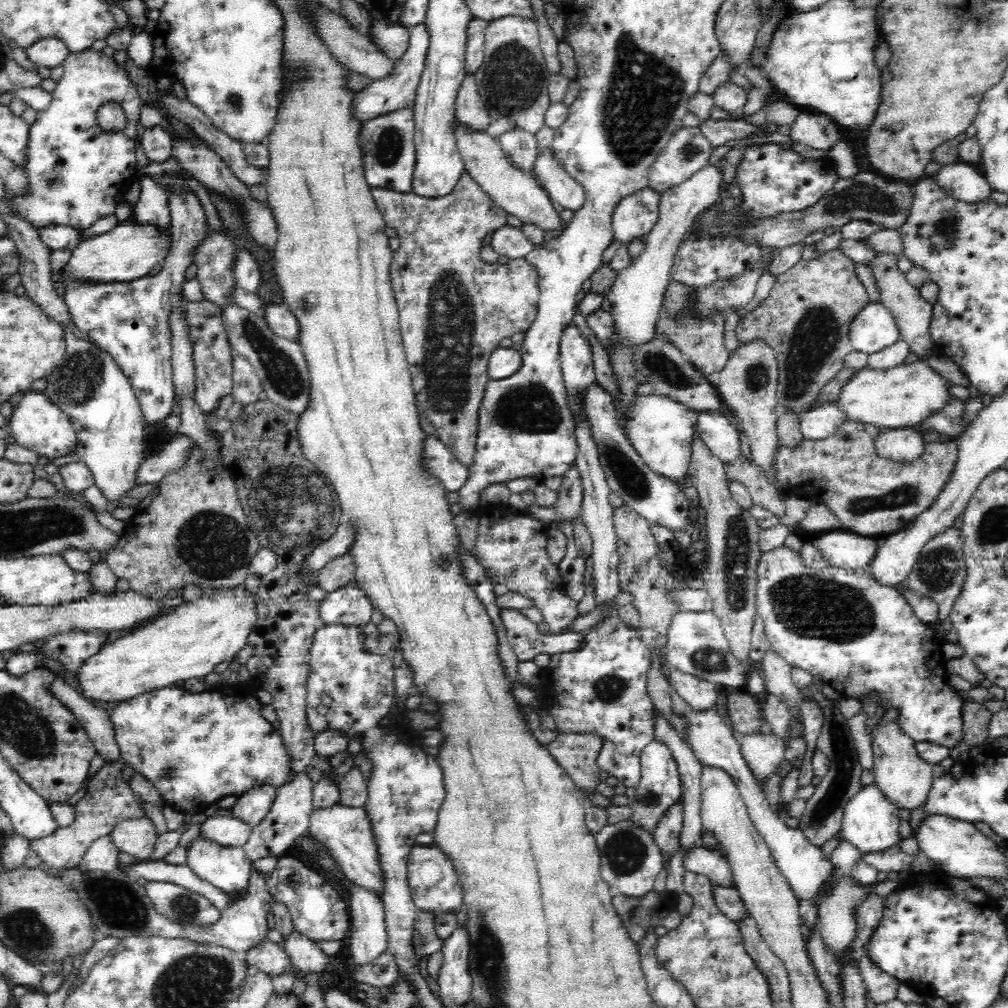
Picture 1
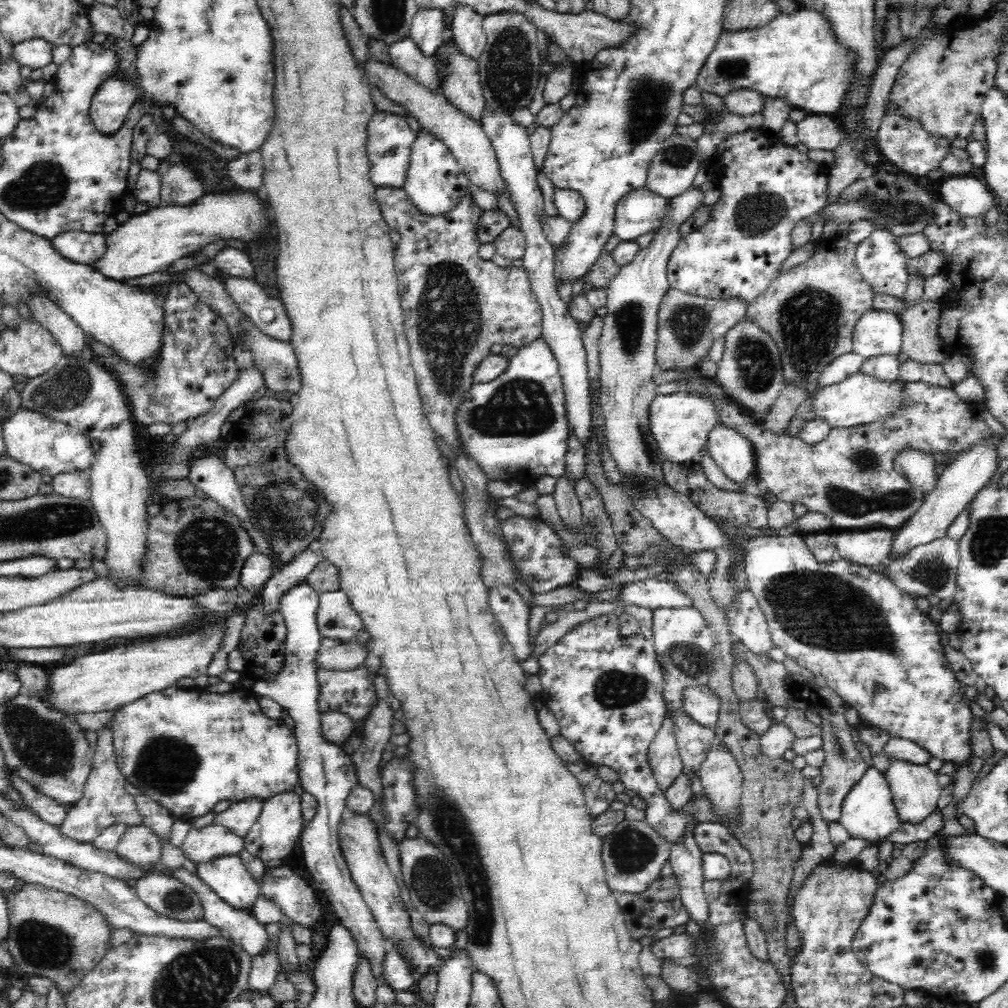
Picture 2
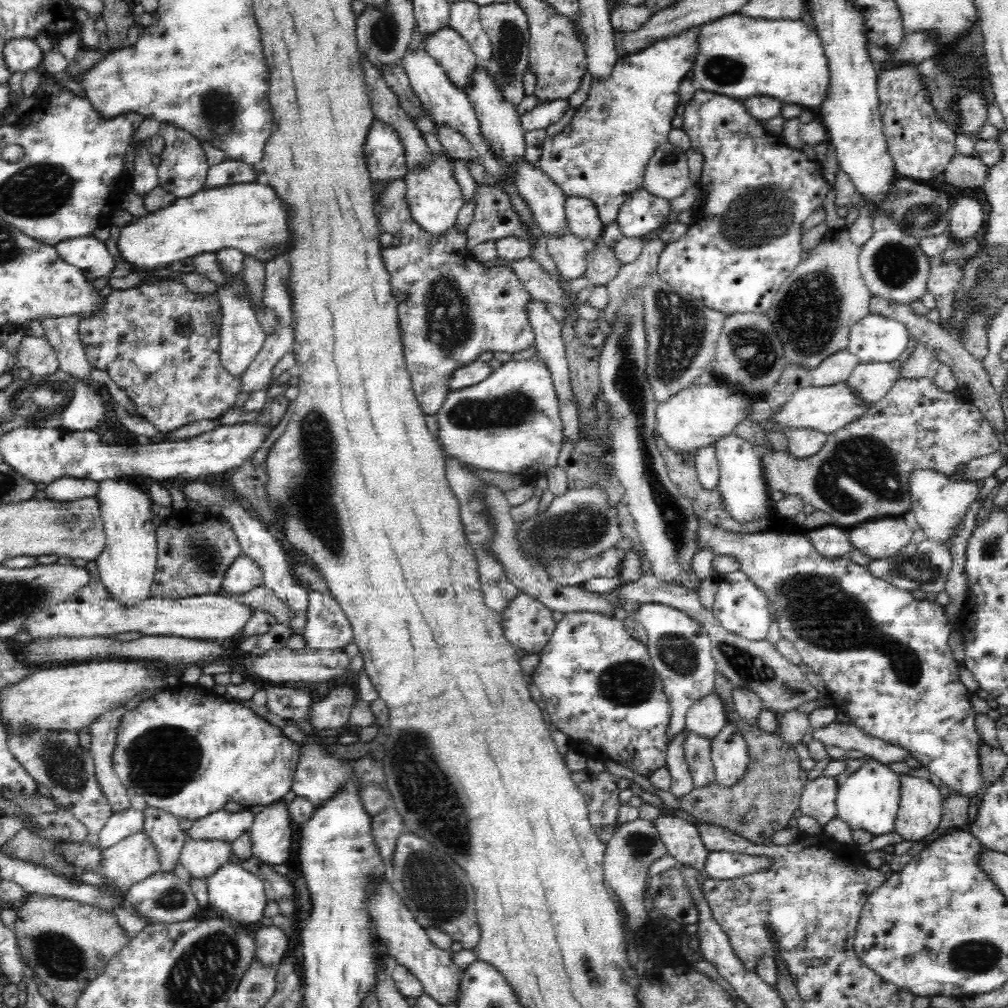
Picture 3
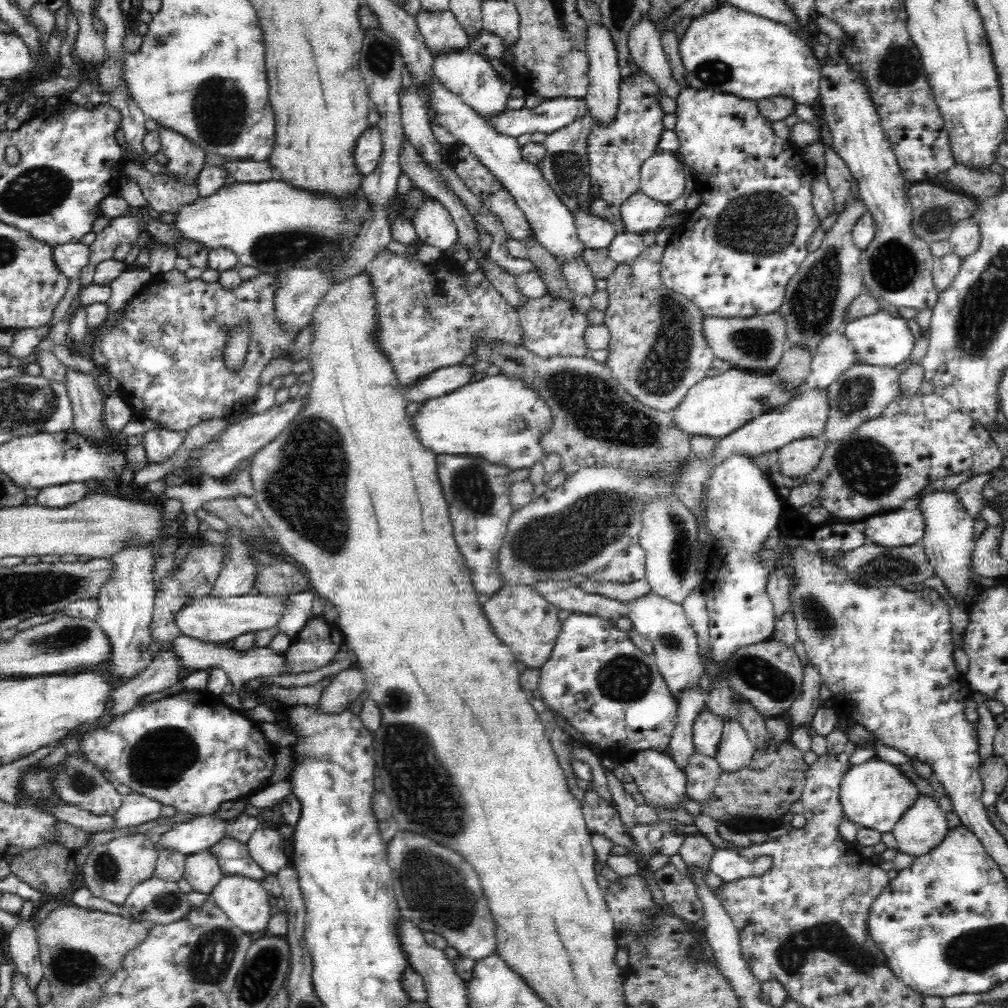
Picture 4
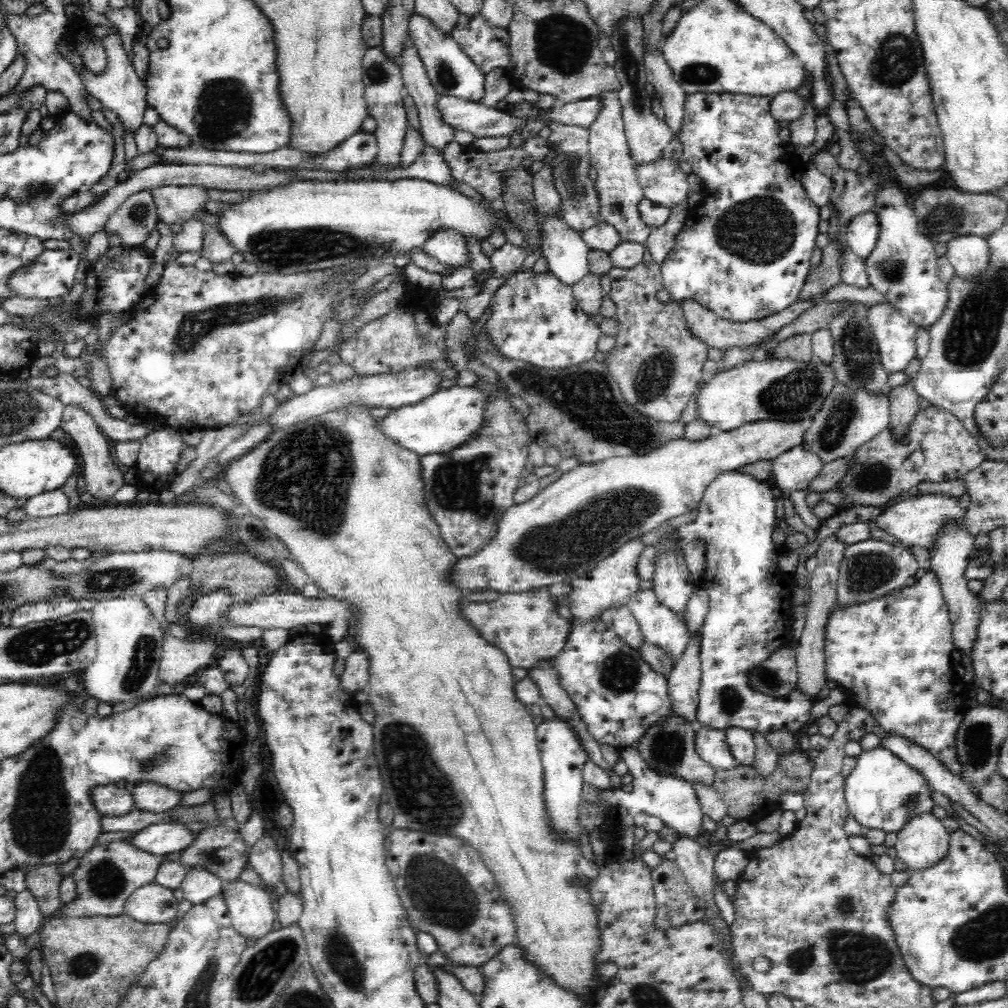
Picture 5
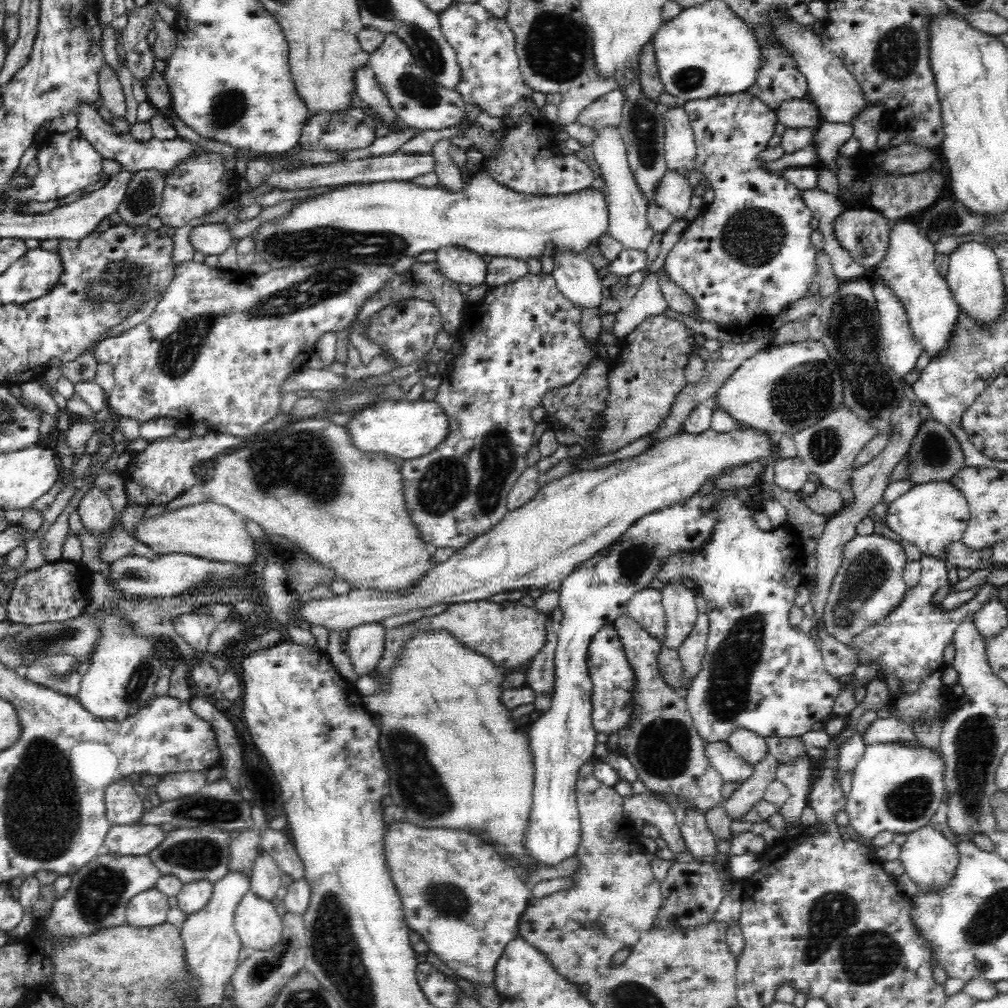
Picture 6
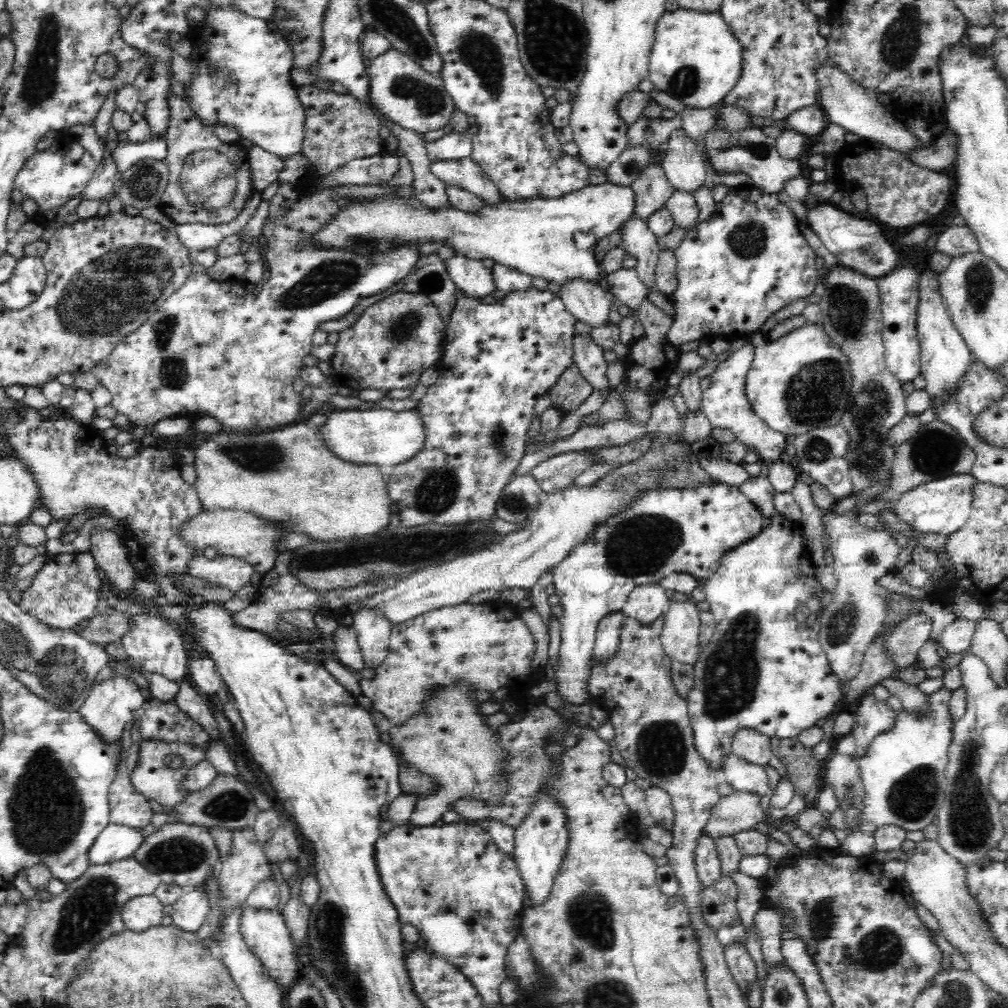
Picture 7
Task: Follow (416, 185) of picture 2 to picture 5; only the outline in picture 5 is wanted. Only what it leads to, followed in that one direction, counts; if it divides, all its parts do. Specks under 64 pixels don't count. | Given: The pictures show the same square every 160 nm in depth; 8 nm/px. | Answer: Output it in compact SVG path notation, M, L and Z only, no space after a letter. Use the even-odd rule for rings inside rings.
M440 230L432 232L426 240L423 248L424 253L436 258L440 264L450 267L450 270L470 268L470 249L468 243L457 231Z

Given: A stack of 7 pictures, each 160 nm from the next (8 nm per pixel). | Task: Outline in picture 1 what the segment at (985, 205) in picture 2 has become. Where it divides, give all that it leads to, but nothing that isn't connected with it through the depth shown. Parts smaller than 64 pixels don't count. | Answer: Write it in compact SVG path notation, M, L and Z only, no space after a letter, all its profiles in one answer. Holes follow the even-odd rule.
M962 161L942 165L933 177L938 186L953 195L958 202L986 202L994 191L983 174L976 172L971 164Z

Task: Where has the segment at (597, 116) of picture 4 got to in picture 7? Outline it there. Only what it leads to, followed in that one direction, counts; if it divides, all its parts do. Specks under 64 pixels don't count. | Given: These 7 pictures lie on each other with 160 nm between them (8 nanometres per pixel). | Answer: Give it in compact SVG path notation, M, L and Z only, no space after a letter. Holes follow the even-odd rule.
M632 215L630 220L626 220L618 232L622 238L622 248L637 258L637 266L634 270L639 280L647 287L647 295L652 290L658 291L655 286L655 270L661 250L656 236L650 232L648 225L635 215Z

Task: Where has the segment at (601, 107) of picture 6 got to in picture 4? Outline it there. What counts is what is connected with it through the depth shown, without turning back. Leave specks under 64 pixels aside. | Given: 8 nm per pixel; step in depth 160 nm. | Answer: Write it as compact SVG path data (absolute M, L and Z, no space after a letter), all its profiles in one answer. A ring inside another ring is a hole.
M558 97L545 99L532 109L524 107L522 110L510 110L506 108L496 117L484 117L484 120L498 133L518 138L520 134L556 132L560 127L568 126L576 119L588 115L588 112L585 98Z

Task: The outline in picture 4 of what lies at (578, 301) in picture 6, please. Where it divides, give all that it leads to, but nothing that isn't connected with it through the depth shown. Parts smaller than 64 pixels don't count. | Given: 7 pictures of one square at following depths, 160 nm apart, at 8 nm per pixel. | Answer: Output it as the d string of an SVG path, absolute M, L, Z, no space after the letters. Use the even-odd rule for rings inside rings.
M432 76L429 80L431 88L431 106L436 113L437 122L444 126L456 140L469 146L475 157L490 169L490 172L503 184L503 187L515 198L519 210L525 215L531 226L536 241L562 264L583 258L586 247L582 245L576 229L574 216L552 191L542 171L536 165L524 161L520 157L520 146L516 138L498 133L492 129L483 117L470 108L460 97L442 87L442 83Z

